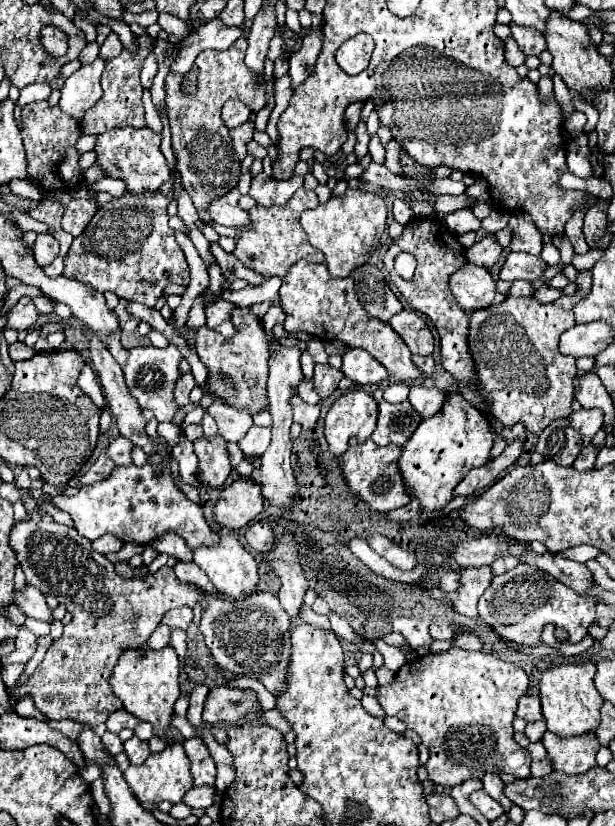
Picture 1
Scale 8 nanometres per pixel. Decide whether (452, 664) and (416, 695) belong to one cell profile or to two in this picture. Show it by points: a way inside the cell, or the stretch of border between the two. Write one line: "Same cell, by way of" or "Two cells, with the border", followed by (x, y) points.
Same cell, by way of (431, 678)

